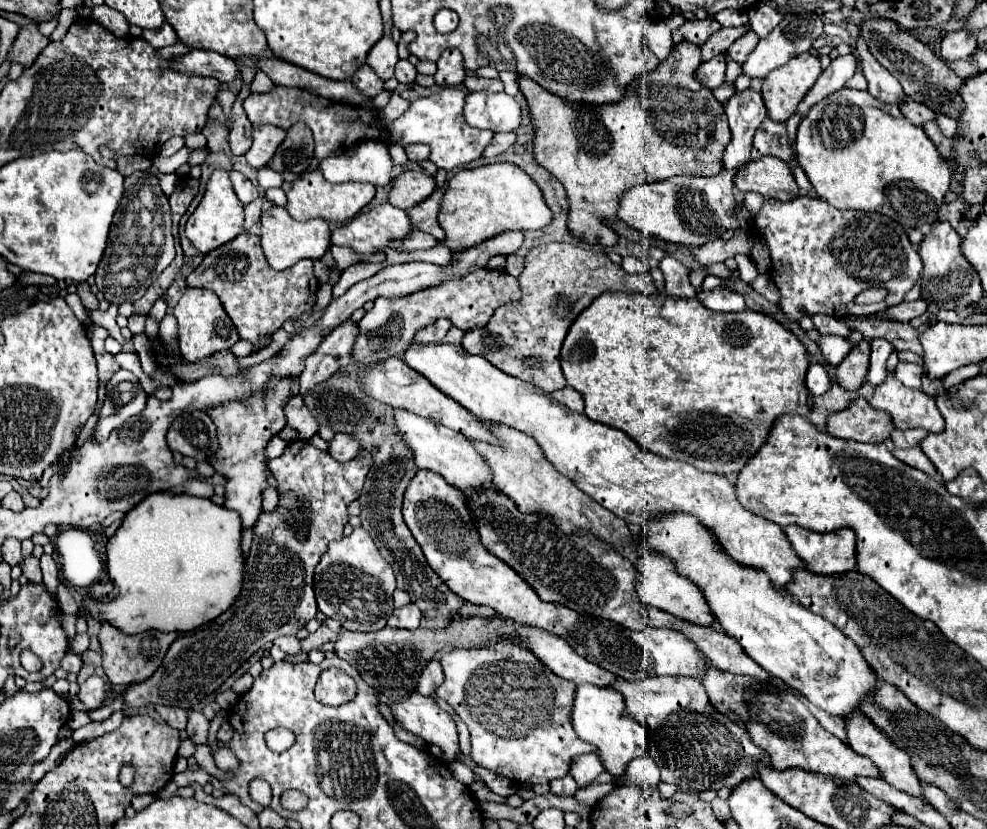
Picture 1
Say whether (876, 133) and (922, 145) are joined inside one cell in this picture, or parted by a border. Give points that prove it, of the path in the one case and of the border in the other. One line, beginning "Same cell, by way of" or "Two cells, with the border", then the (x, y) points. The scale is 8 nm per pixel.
Same cell, by way of (923, 149)

